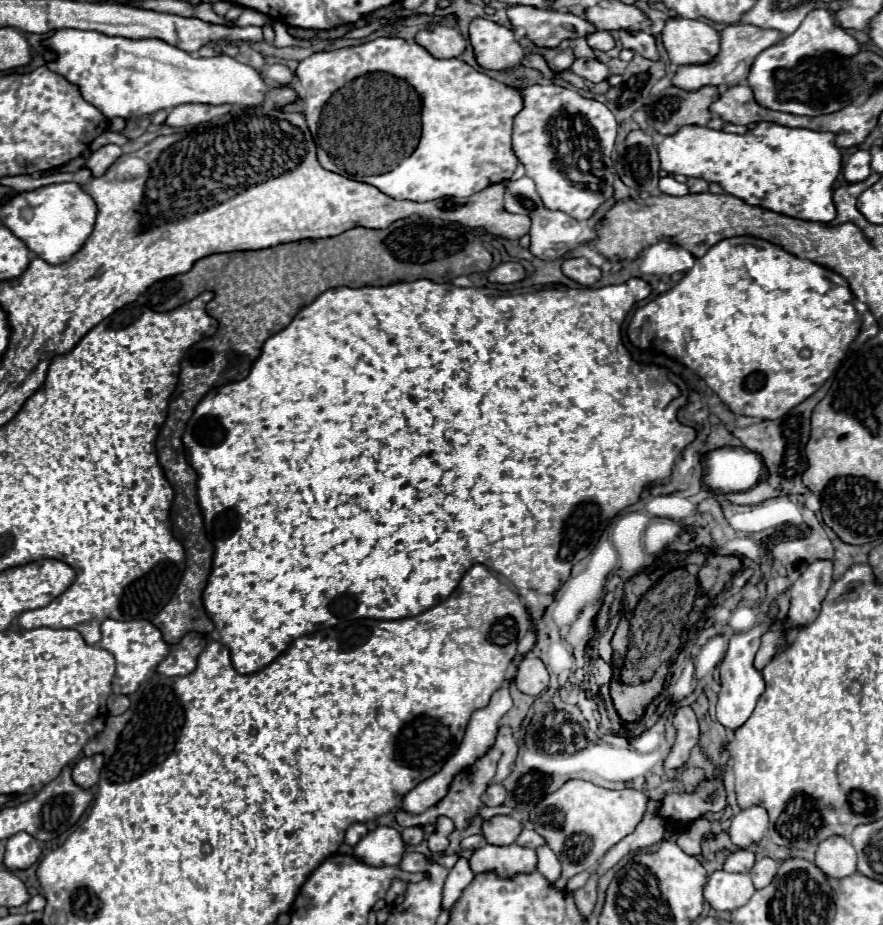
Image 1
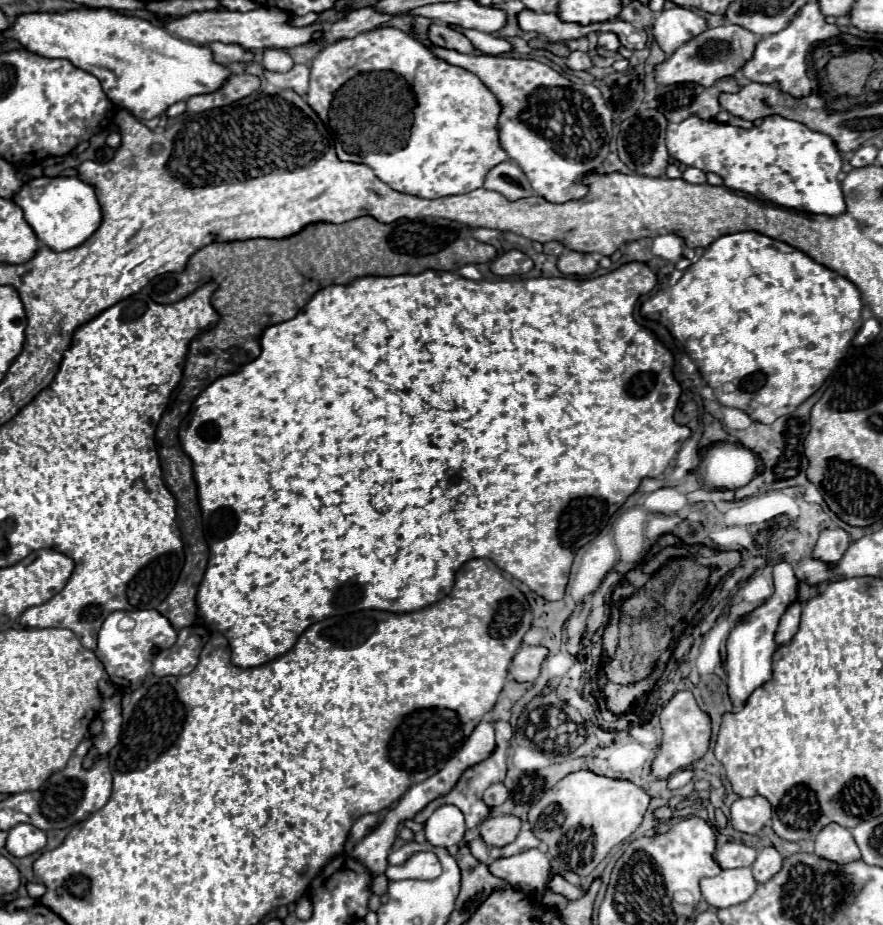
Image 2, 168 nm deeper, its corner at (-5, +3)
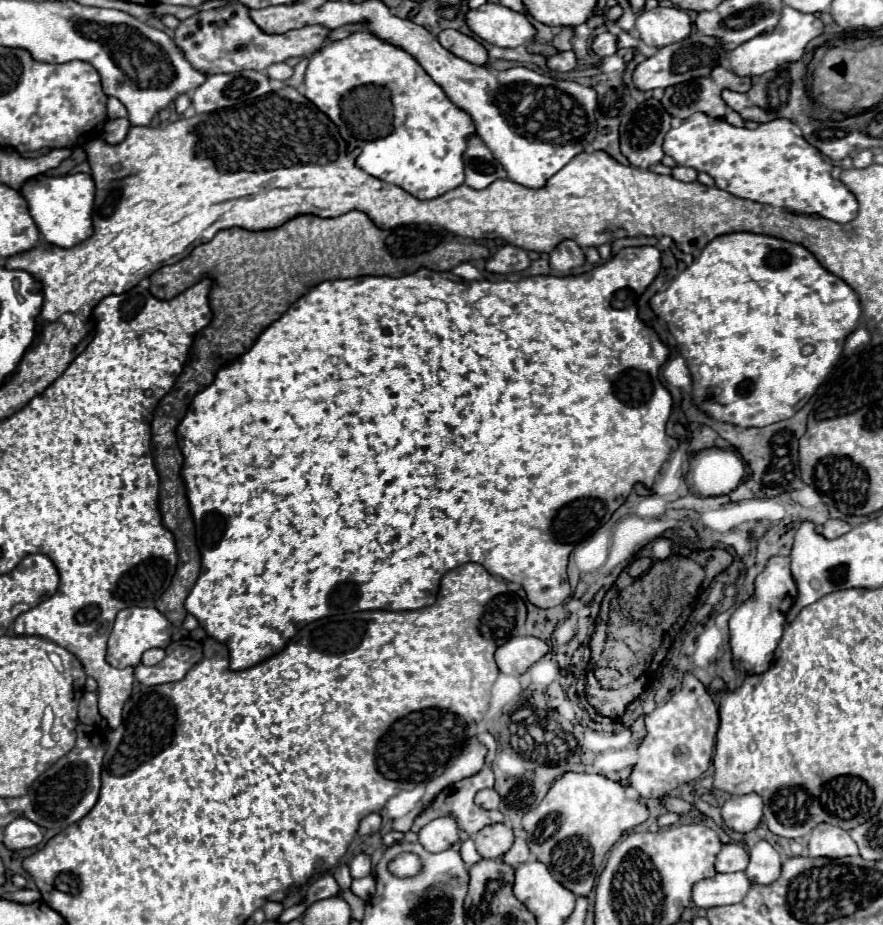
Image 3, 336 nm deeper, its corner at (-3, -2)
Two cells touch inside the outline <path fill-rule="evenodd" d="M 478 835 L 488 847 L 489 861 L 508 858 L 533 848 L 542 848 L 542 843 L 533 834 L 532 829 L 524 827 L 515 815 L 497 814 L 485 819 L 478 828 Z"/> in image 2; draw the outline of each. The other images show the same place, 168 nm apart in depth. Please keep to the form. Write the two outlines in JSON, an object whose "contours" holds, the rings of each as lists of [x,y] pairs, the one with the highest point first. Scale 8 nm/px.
{"contours":[[[[497,814],[485,819],[478,828],[478,835],[483,839],[488,849],[501,848],[515,841],[523,822],[515,815]]],[[[523,827],[519,831],[519,835],[515,838],[514,842],[502,846],[501,848],[488,849],[489,861],[492,863],[495,859],[508,858],[511,855],[519,854],[526,850],[532,850],[533,848],[542,848],[542,843],[533,834],[532,829],[529,827]]]]}

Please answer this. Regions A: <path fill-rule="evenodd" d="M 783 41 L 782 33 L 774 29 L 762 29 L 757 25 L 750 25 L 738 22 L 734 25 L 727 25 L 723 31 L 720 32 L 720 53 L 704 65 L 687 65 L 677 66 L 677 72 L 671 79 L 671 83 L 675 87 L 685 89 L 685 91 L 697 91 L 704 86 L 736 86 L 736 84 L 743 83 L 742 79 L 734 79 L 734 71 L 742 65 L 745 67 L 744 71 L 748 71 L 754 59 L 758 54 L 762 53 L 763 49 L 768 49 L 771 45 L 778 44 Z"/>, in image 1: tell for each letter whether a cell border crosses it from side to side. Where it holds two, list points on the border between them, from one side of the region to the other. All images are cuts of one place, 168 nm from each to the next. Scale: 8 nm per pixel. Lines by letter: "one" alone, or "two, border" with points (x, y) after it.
A: one

